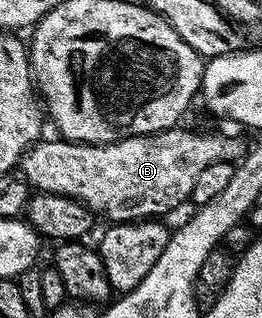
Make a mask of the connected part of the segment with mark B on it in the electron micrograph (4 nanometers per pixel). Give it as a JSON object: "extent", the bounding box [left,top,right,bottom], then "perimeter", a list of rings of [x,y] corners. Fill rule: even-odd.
{"extent":[18,125,246,223],"perimeter":[[[177,125],[156,135],[131,135],[129,139],[97,144],[44,137],[20,158],[18,171],[29,188],[77,199],[112,223],[164,217],[167,211],[191,200],[194,181],[198,181],[206,165],[223,159],[239,161],[246,154],[245,144],[236,139],[199,135],[182,128]]]}

